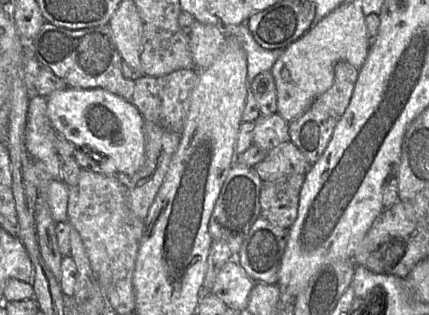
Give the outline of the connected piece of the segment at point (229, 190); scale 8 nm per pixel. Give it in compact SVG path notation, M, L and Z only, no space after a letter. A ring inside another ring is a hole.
M234 163L215 203L209 220L209 233L212 240L224 240L228 244L233 258L238 254L244 238L261 214L260 191L262 183L253 167L240 166Z

